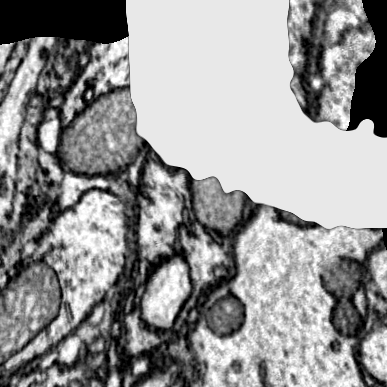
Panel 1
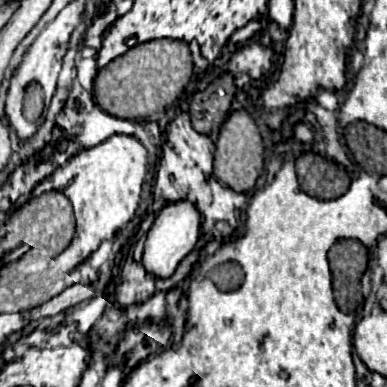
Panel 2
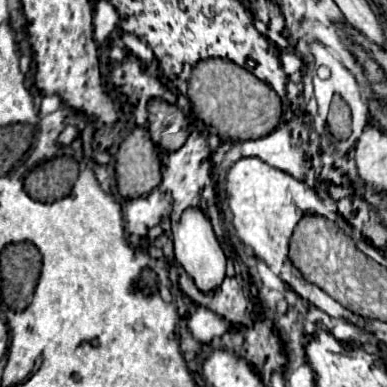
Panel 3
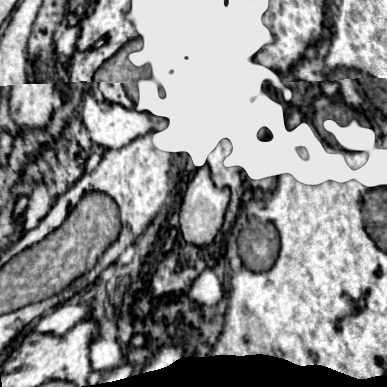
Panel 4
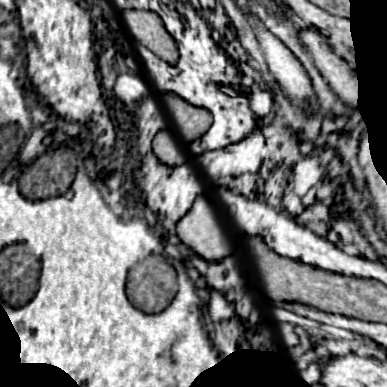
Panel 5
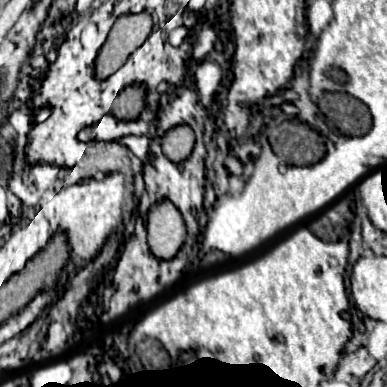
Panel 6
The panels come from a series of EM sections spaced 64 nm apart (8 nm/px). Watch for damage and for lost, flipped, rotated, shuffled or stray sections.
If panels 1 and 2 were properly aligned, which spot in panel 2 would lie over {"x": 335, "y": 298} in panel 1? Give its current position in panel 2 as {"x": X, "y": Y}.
{"x": 341, "y": 276}

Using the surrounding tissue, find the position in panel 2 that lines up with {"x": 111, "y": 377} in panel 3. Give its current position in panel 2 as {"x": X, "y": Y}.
{"x": 247, "y": 369}

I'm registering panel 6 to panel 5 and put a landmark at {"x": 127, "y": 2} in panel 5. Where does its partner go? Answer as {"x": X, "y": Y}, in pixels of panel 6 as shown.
{"x": 142, "y": 1}

